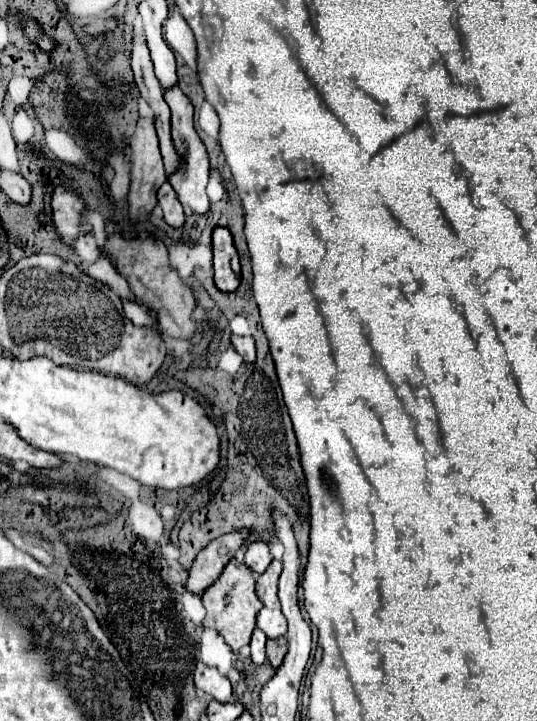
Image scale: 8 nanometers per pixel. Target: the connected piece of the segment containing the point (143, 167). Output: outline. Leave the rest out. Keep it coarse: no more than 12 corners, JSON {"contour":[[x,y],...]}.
{"contour":[[153,119],[129,139],[129,223],[149,217],[165,183]]}

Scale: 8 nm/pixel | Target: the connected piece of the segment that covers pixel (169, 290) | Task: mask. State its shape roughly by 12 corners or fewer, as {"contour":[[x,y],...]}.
{"contour":[[107,225],[131,291],[161,333],[191,339],[195,297],[153,237],[123,239]]}

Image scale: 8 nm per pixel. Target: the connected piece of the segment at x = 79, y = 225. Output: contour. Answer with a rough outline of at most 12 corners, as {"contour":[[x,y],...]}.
{"contour":[[67,187],[51,199],[53,225],[67,245],[83,227],[83,199]]}

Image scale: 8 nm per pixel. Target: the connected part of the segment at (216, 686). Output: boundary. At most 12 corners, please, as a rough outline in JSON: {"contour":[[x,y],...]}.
{"contour":[[201,661],[195,687],[227,703],[233,697],[229,679]]}

